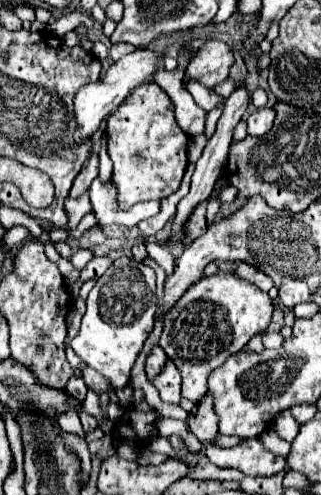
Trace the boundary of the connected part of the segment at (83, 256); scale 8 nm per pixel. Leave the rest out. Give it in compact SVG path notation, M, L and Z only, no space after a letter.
M77 249L75 255L71 257L71 263L77 267L77 269L83 269L95 255L89 251L89 249Z

